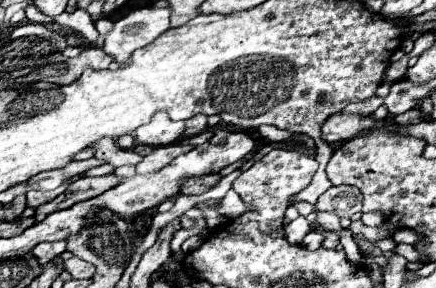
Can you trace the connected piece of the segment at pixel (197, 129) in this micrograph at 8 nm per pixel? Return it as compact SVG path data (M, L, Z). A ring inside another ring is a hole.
M194 116L190 120L186 120L186 130L184 130L184 136L194 136L194 134L200 134L204 132L208 126L206 126L206 116Z

